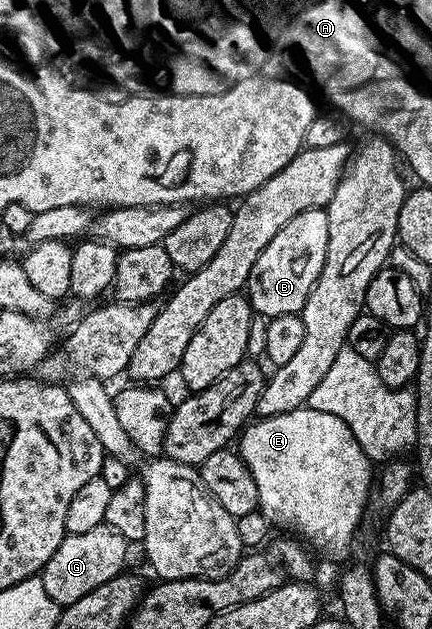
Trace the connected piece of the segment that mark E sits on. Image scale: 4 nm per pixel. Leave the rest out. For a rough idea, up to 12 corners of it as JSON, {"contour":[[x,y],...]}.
{"contour":[[308,407],[239,434],[259,512],[348,562],[374,462]]}

